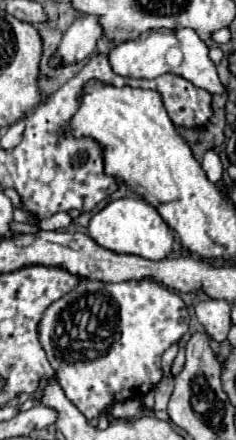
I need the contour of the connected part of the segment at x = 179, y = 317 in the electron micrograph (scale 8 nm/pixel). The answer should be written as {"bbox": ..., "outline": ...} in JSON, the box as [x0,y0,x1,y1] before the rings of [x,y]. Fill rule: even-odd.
{"bbox":[39,279,189,419],"outline":[[[81,279],[77,289],[49,305],[39,323],[39,341],[57,373],[65,397],[91,419],[113,403],[143,397],[161,381],[161,355],[187,333],[187,321],[189,313],[181,297],[173,289],[165,289],[165,285],[157,285],[155,281],[103,283]]]}

